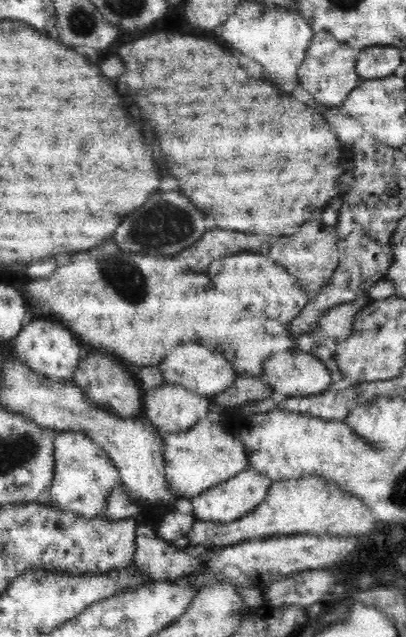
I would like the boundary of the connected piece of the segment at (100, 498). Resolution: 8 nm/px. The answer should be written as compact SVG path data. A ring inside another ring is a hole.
M61 431L54 441L55 448L55 473L48 493L52 497L50 507L59 511L70 511L74 514L82 514L84 518L95 518L102 516L102 511L108 511L108 499L111 491L122 485L118 470L111 463L107 452L91 440L90 436L82 431Z

